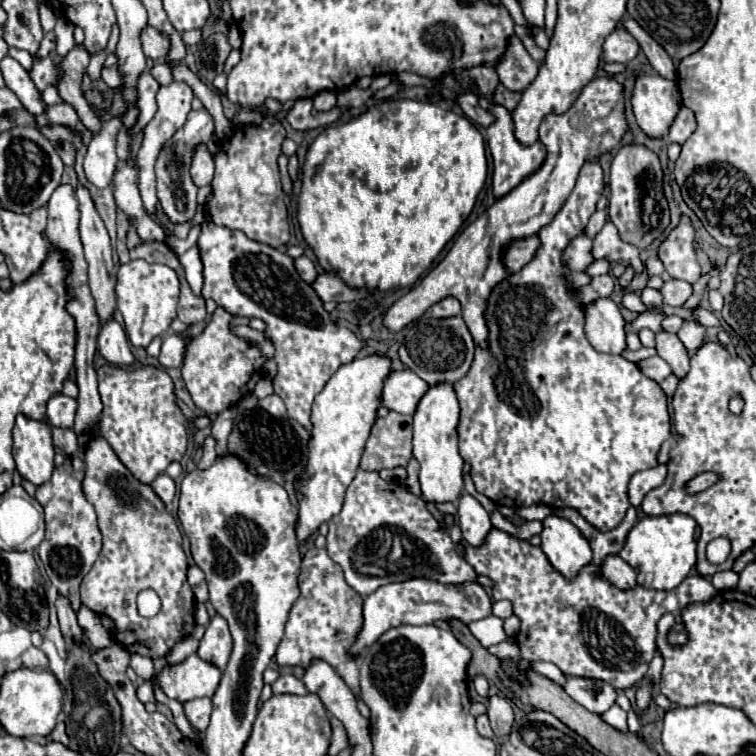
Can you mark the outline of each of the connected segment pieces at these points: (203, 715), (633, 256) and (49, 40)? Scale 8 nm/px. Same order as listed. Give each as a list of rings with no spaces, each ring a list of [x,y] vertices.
[[[209,697],[191,699],[191,701],[183,703],[183,711],[185,711],[185,717],[189,719],[189,723],[191,723],[199,733],[203,733],[203,731],[207,729],[209,715],[211,715],[211,699],[209,699]]]
[[[607,221],[605,227],[593,239],[591,255],[593,255],[593,259],[607,259],[611,263],[613,261],[627,261],[635,273],[645,269],[639,259],[639,249],[621,241],[619,233],[611,221]]]
[[[53,31],[45,33],[41,41],[40,48],[36,53],[35,57],[37,59],[42,59],[46,57],[50,53],[50,51],[55,50],[55,47],[56,41]]]

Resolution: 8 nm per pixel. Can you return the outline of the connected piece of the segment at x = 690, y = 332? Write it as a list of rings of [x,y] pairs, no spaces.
[[[685,321],[677,333],[677,337],[681,339],[681,343],[685,345],[685,349],[689,353],[695,353],[701,345],[703,345],[703,339],[705,339],[705,327],[699,325],[697,321]]]

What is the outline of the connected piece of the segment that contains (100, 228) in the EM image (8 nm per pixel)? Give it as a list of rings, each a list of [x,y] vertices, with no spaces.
[[[77,187],[77,201],[79,201],[79,209],[81,209],[81,223],[79,223],[79,231],[81,231],[81,243],[85,249],[85,259],[89,263],[89,287],[91,287],[91,295],[95,299],[95,309],[99,315],[101,325],[107,323],[107,319],[113,319],[115,313],[115,263],[113,263],[113,249],[109,243],[109,235],[107,229],[101,221],[101,217],[97,215],[93,201],[89,197],[89,191],[85,187]]]

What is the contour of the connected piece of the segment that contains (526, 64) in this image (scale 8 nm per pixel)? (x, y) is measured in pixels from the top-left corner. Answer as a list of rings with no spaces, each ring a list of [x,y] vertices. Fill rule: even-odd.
[[[515,35],[515,39],[507,43],[507,51],[503,53],[503,59],[499,59],[499,63],[495,65],[495,71],[499,75],[499,81],[507,89],[523,91],[535,79],[539,63],[531,59],[521,39]]]

